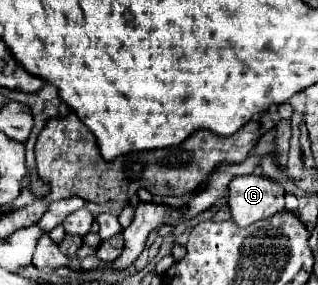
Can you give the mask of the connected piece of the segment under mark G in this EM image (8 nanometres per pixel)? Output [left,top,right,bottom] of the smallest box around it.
[227,175,285,227]

